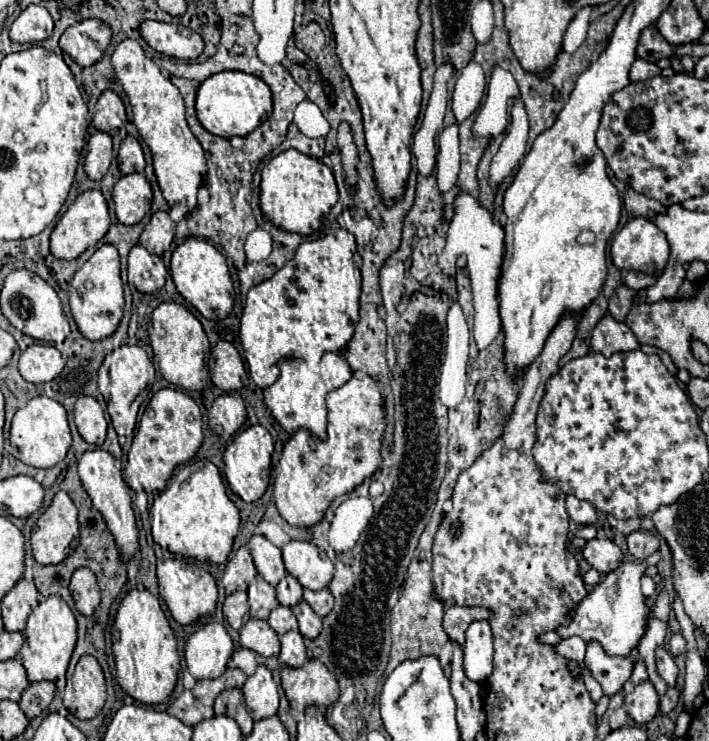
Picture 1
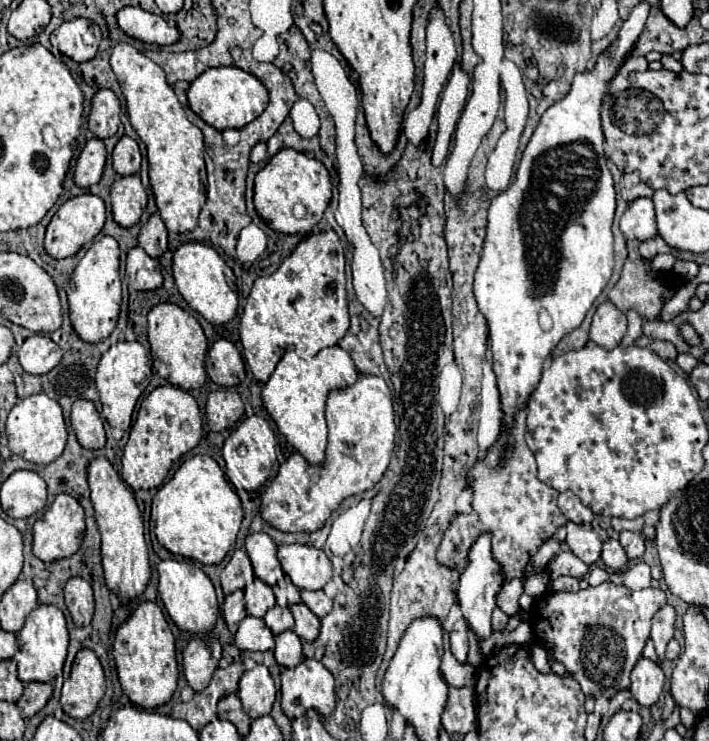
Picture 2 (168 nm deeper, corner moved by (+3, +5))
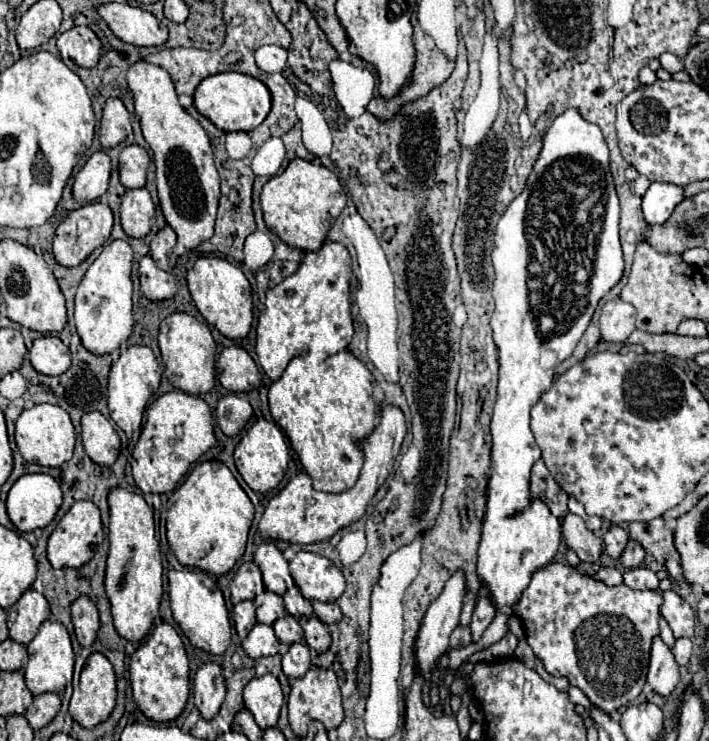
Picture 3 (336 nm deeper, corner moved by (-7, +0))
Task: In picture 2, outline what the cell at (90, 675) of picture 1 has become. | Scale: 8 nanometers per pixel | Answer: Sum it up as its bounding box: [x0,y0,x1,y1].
[61,649,105,719]

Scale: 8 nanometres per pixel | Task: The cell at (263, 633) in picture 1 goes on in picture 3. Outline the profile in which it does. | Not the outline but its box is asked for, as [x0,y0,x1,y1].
[243,624,279,658]

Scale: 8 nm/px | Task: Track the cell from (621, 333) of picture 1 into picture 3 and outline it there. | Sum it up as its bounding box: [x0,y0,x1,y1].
[601,298,635,344]

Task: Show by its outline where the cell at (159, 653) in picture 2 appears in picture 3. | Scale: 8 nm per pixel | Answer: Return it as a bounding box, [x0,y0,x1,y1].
[129,622,189,722]

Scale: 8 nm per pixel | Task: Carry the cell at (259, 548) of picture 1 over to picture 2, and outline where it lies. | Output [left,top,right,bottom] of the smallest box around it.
[245,533,283,587]

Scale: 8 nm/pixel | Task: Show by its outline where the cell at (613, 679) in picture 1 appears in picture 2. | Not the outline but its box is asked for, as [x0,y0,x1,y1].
[529,581,665,699]

